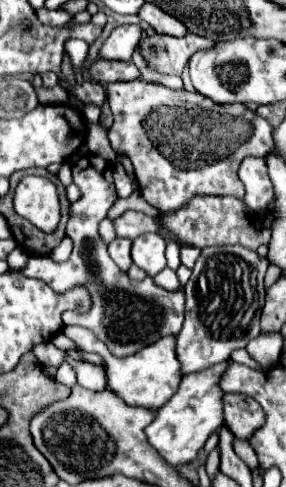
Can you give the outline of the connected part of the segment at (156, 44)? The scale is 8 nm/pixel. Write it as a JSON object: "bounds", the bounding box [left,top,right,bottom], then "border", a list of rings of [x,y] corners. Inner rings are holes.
{"bounds":[138,32,214,76],"border":[[[188,32],[182,38],[154,34],[154,36],[148,36],[144,42],[140,42],[138,48],[146,56],[152,68],[164,74],[180,76],[190,56],[200,48],[210,48],[212,44],[214,44],[212,40]],[[146,52],[150,52],[150,56]]]}

